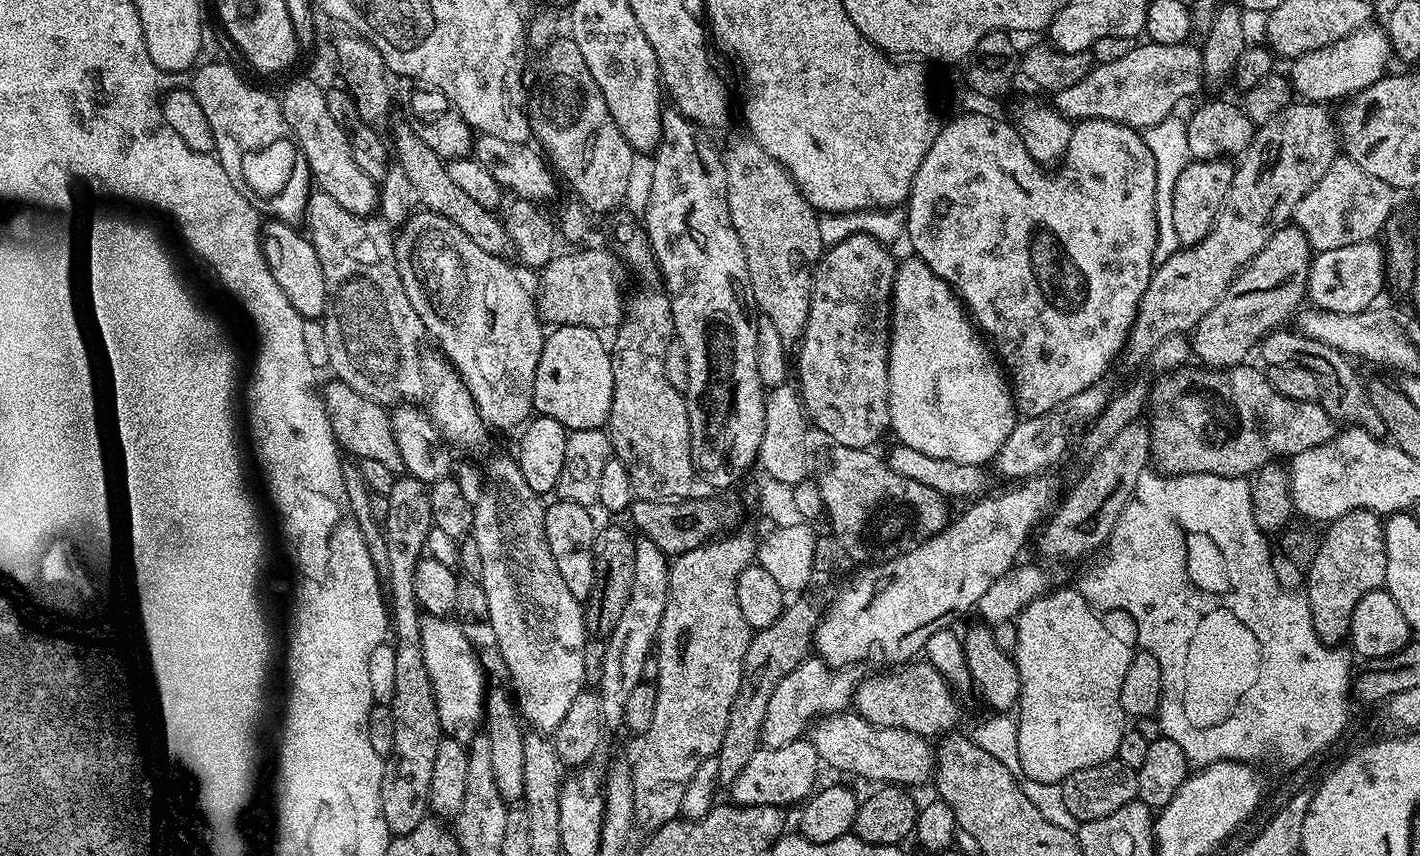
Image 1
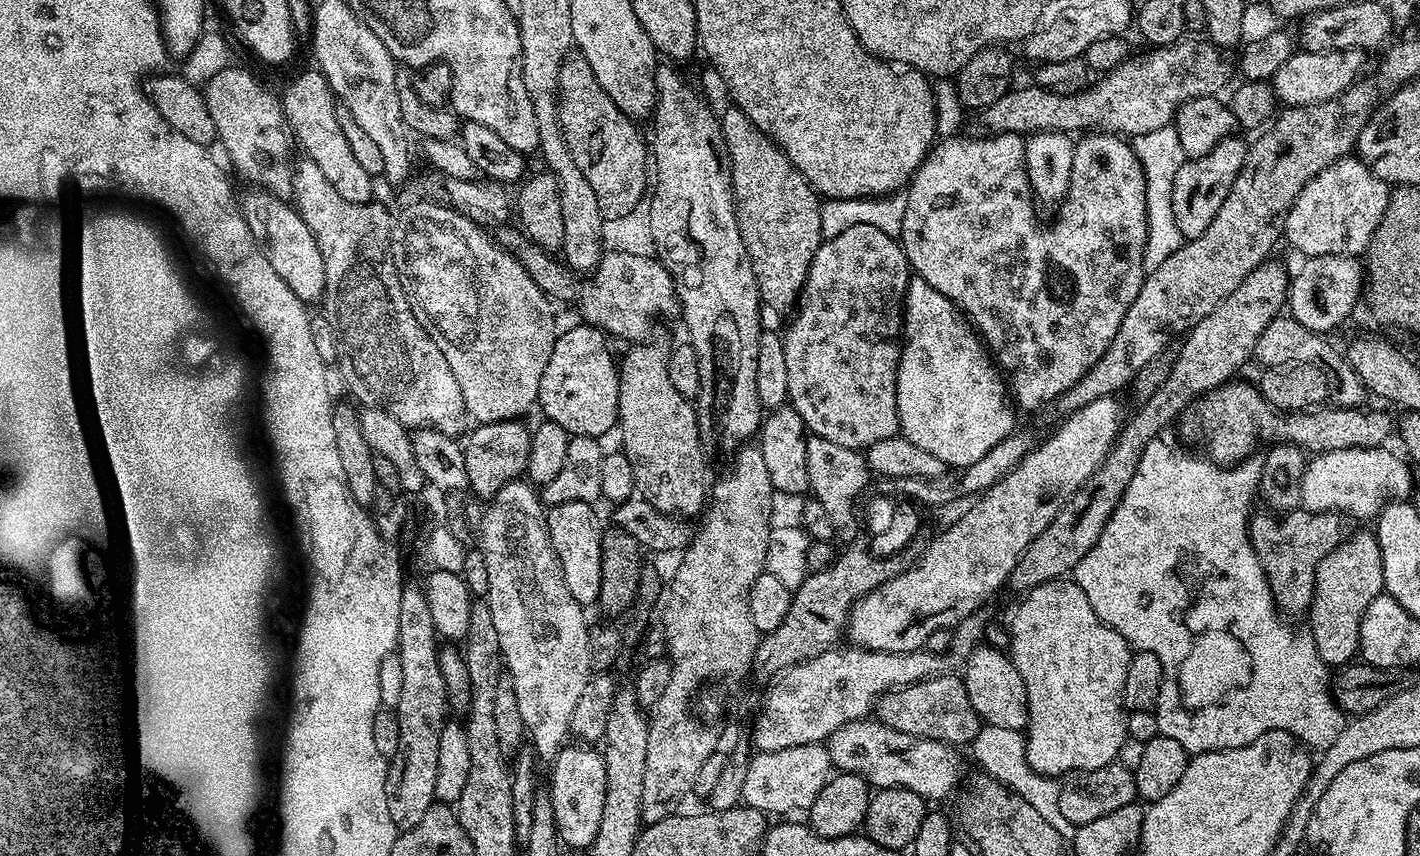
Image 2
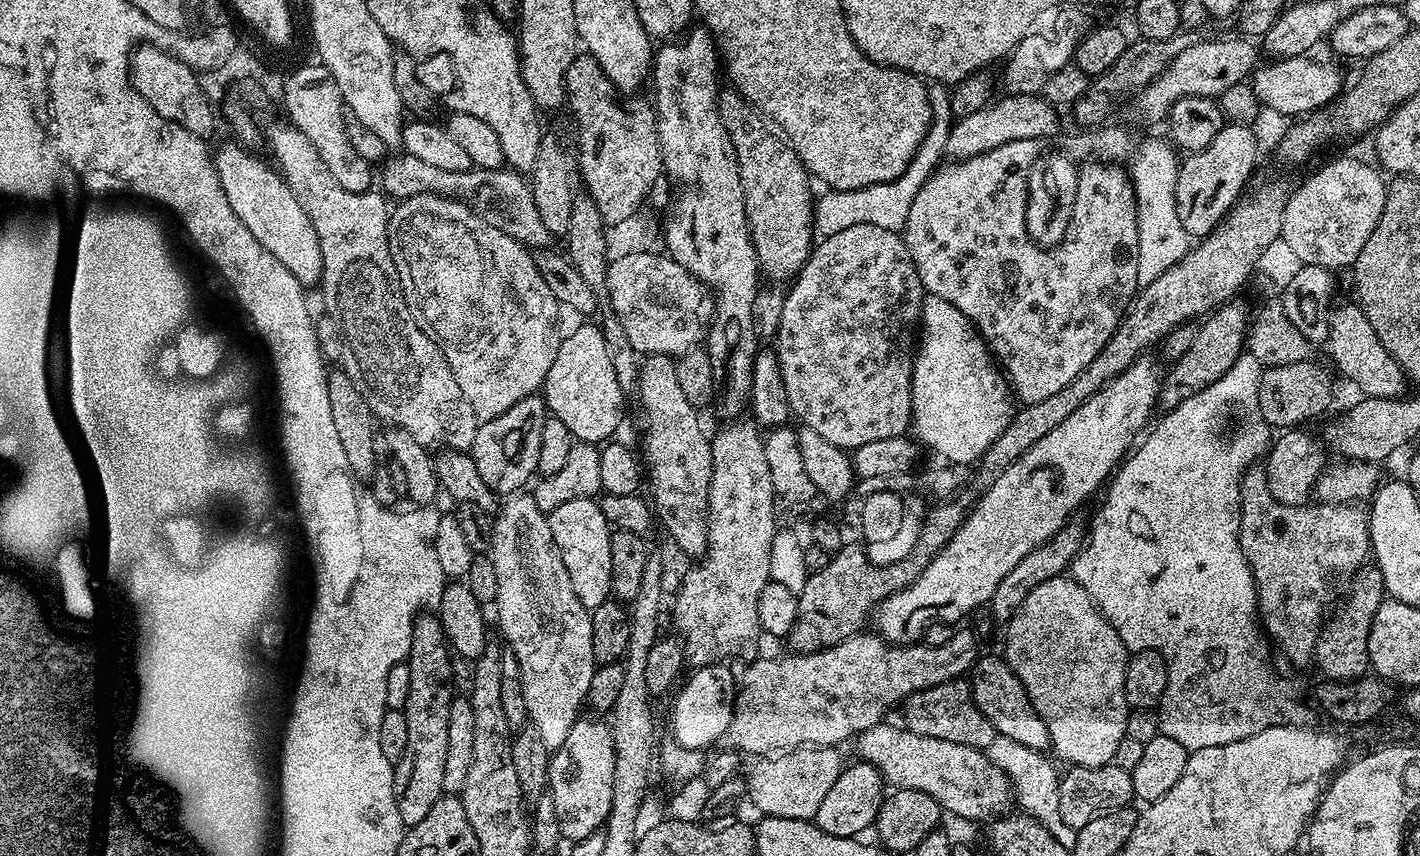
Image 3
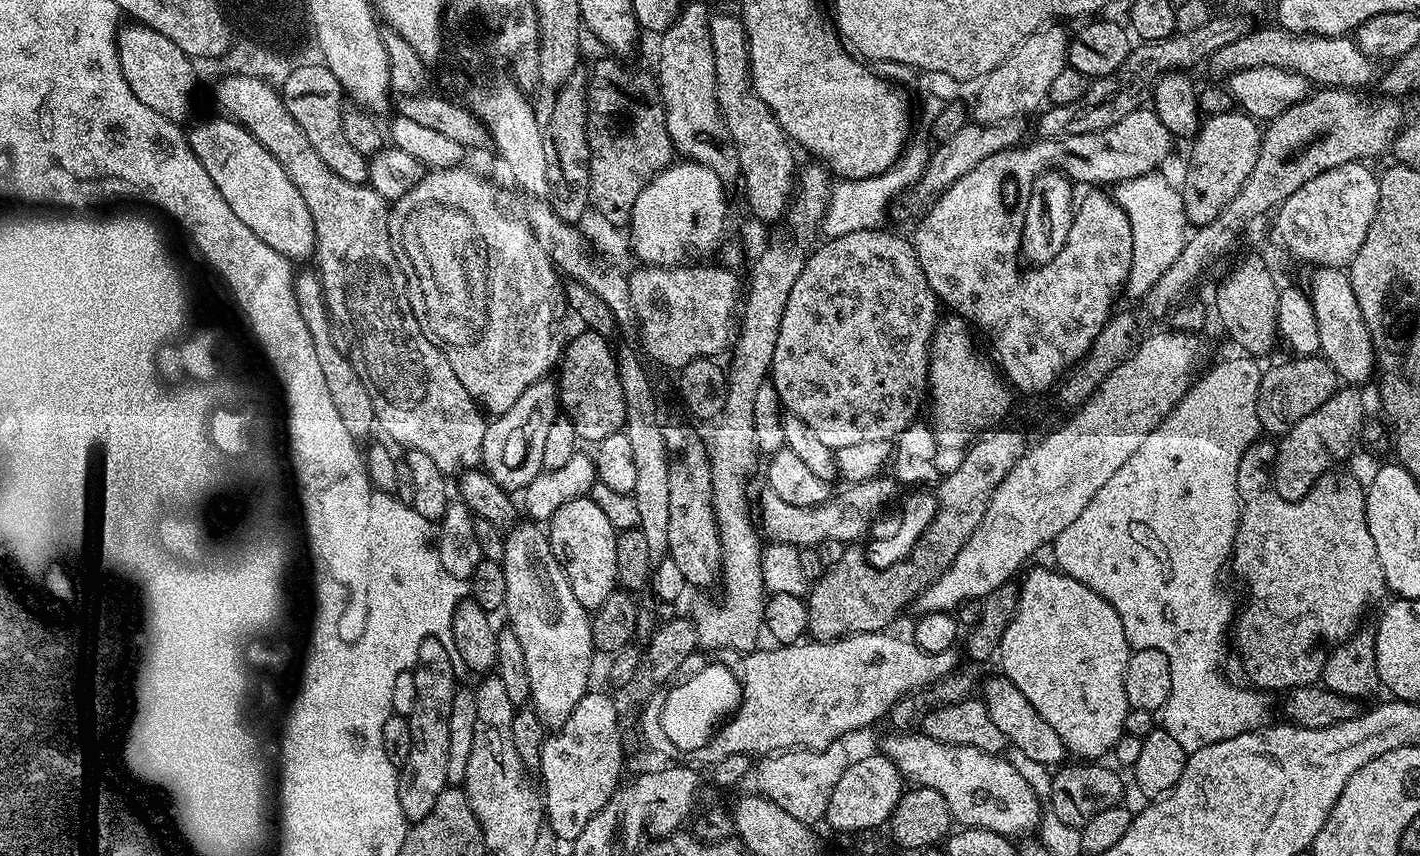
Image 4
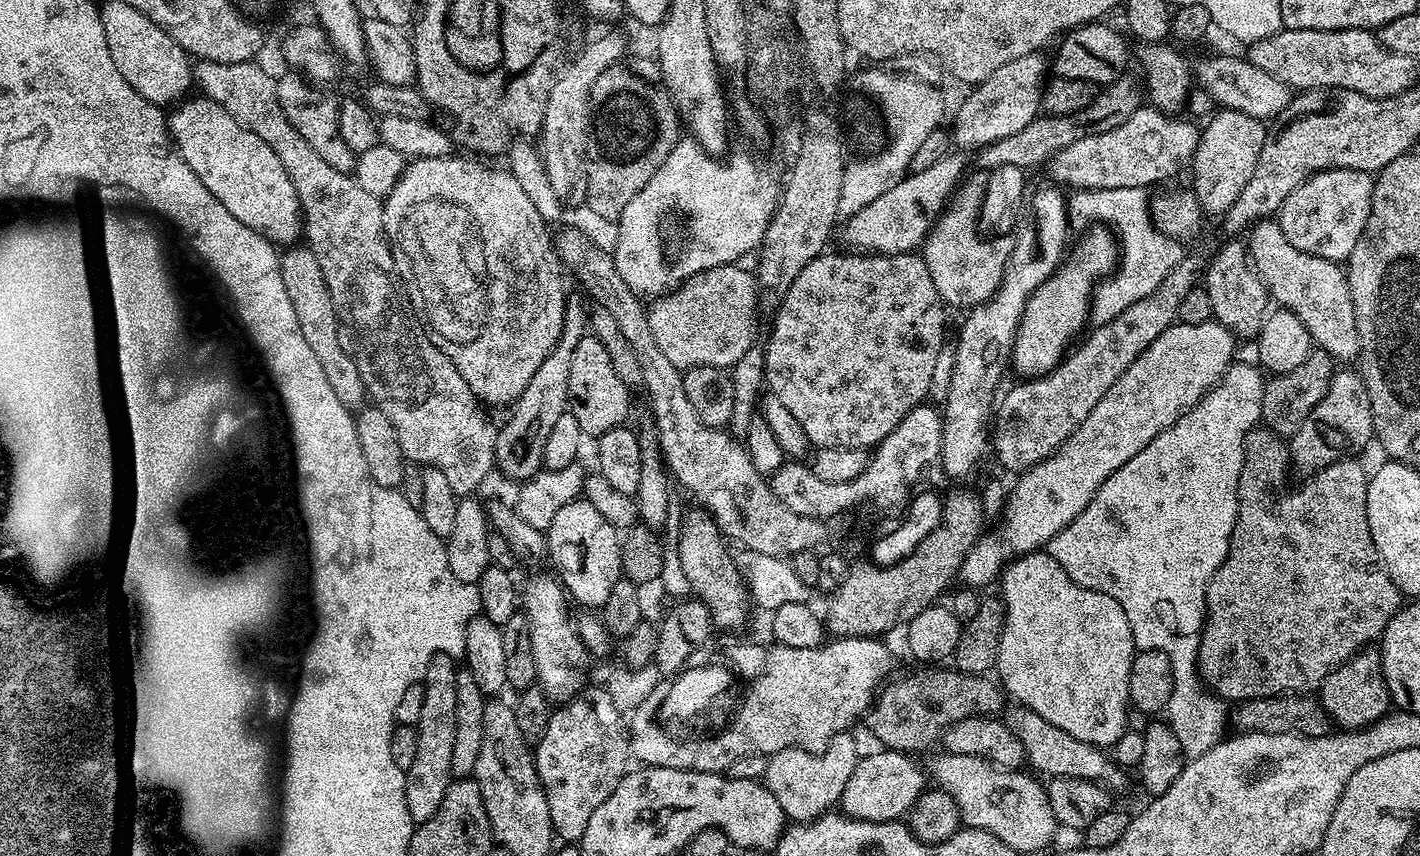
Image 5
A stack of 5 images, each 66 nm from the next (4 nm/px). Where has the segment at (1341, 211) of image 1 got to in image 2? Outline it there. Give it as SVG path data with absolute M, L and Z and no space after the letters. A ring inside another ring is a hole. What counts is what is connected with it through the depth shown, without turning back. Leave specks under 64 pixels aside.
M1352 154L1342 156L1302 186L1284 220L1284 236L1304 258L1359 257L1367 253L1370 238L1386 214L1389 191L1388 183L1374 175L1363 160Z

